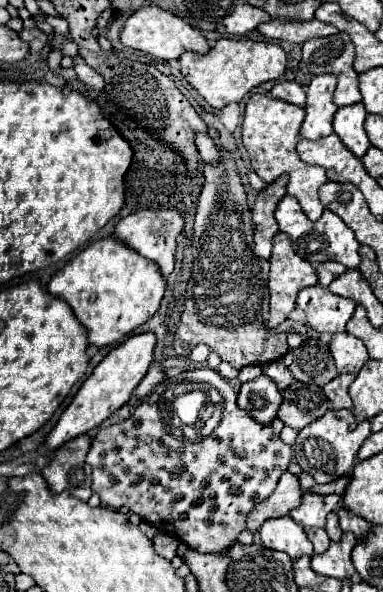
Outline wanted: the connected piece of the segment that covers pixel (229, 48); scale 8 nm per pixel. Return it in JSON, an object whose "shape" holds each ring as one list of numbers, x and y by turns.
{"shape":[[221,38,217,44,203,56,197,52,183,52,181,74,185,80,213,106,223,108,231,102,241,102,241,98,255,86,267,80,277,80,285,72,285,50,273,42,255,42,255,40,233,40]]}

